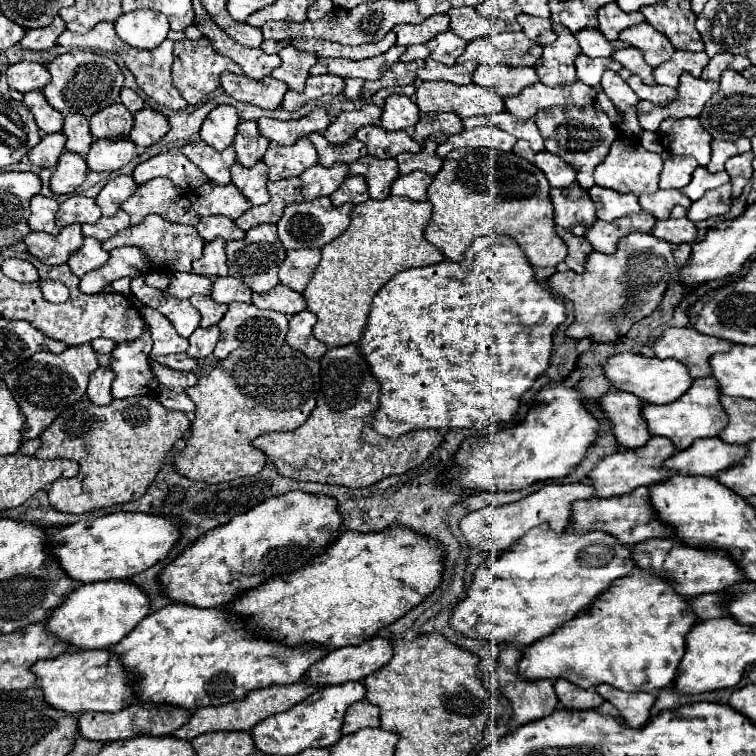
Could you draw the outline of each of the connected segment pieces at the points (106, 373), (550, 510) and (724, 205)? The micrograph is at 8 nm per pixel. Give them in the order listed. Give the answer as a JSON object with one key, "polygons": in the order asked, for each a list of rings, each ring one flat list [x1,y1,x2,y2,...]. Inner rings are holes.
{"polygons":[[[98,367,92,375,90,375,90,383,88,383,88,399,96,405,108,405,112,401,112,381,114,381,114,371,110,367]],[[570,483,570,485,544,485,540,491,510,503,510,505,500,505,500,507,484,507,478,511,468,513,462,521,460,521,460,531,466,537,468,545,472,549,486,549,486,551,508,551,508,547,512,547,512,543,516,539,520,539,520,535,524,535,526,531,530,531,532,527,538,527,542,523,548,523,552,529,556,529,556,533,566,531,568,523,570,523,570,505,576,499,590,499,594,495,592,485,588,483]],[[726,183,718,189,706,191,704,197,694,201,692,207,688,209,688,219,698,223,698,221,704,221,704,219,710,219,710,217,726,215,730,211,730,203,732,203,730,183]]]}

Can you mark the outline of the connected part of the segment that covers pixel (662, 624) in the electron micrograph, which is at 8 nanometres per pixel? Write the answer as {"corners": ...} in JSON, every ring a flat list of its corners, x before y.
{"corners":[[636,569,630,575,612,581,612,585,594,599,588,611,578,613,554,633,528,645,518,661,518,673,524,681,554,681,562,677,582,689,594,689,600,683,608,683,622,691,658,691,668,687,676,677,676,667,686,651,684,637,694,623,696,615,692,615,692,609,684,597,676,595,672,587,656,575]]}

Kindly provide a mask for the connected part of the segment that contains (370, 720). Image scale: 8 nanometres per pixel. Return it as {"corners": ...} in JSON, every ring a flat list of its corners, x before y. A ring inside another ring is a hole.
{"corners":[[356,701,346,709,344,723,342,723,342,735,354,733,364,727,378,727,380,725,380,711,368,701]]}

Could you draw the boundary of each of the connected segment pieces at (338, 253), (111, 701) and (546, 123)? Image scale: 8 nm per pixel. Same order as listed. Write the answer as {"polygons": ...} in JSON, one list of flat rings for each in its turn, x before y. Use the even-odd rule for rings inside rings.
{"polygons":[[[394,195,382,201,368,199,354,205,348,229,322,247,322,259,302,293,308,309,318,317,314,325,314,337,318,341,328,347,358,343,370,303,392,275,410,267,444,261,444,255,424,239,424,229,430,217,432,205,428,201,410,201]],[[74,651,64,653,50,661,38,661,30,667,36,675,36,685,44,691,44,701,58,711,64,713,86,713,86,711,122,711,136,703,136,695,132,693,130,673,120,665,120,659,106,651]],[[598,103,586,107,548,107,536,113,536,125,546,141,546,151,558,155,578,173,578,185,584,189,594,187,594,169,606,159,610,145,618,137,608,115]]]}

